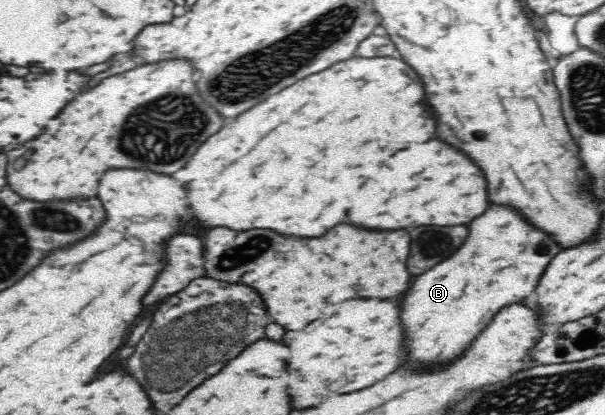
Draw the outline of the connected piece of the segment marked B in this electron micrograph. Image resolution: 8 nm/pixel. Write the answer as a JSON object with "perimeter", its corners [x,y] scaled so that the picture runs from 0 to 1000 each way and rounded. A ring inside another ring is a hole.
{"perimeter":[[[815,489],[798,518],[775,537],[775,571],[759,595],[759,605],[693,663],[669,716],[666,773],[673,788],[673,827],[679,831],[679,870],[742,870],[762,855],[775,822],[802,788],[802,778],[825,749],[826,740],[864,725],[884,701],[894,663],[927,605],[927,590],[898,552],[878,542],[878,533],[861,513],[861,504],[845,494]]]}

